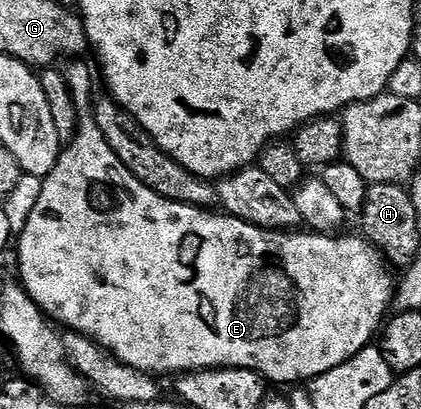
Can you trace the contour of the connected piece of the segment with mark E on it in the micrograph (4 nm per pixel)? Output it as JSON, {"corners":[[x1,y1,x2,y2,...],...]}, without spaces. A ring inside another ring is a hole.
{"corners":[[70,60,64,66,66,83,78,109,78,132,71,142,65,143,64,149,59,153,58,162,42,183,42,191,35,208,28,216,21,234,16,238,19,274,17,277,20,279,22,289,38,305,39,311,49,316,55,323,63,322,64,325,70,326,66,328,71,331,91,338,93,342,116,355,125,366,155,376,163,376,162,374,177,376,192,370,244,368,257,370,263,379,271,383,274,381,302,384,344,364,344,360,352,360,356,352,360,352,375,341,387,317,386,309,388,311,391,309,396,278,395,275,390,275,391,267,387,265,382,255,365,238,361,236,338,238,342,236,337,233,319,234,299,232,297,229,265,230,239,218,233,218,231,214,225,212,213,214,215,212,213,209,180,204,152,192,152,188,140,184,140,180,136,180,136,176,132,176,132,172,128,172,128,168,120,164,116,152,112,152,108,140,104,140,104,132,100,132,100,124,96,124,92,113,96,74,95,71,94,74,90,71,88,63,82,61,86,60]]}

